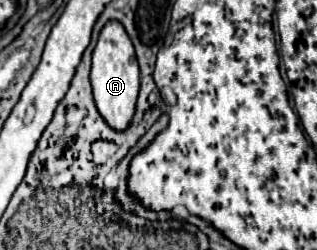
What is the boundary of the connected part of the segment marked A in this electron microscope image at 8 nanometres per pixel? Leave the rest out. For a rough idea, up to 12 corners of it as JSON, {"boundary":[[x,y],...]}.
{"boundary":[[109,20],[93,50],[97,110],[131,124],[139,66],[125,28]]}

